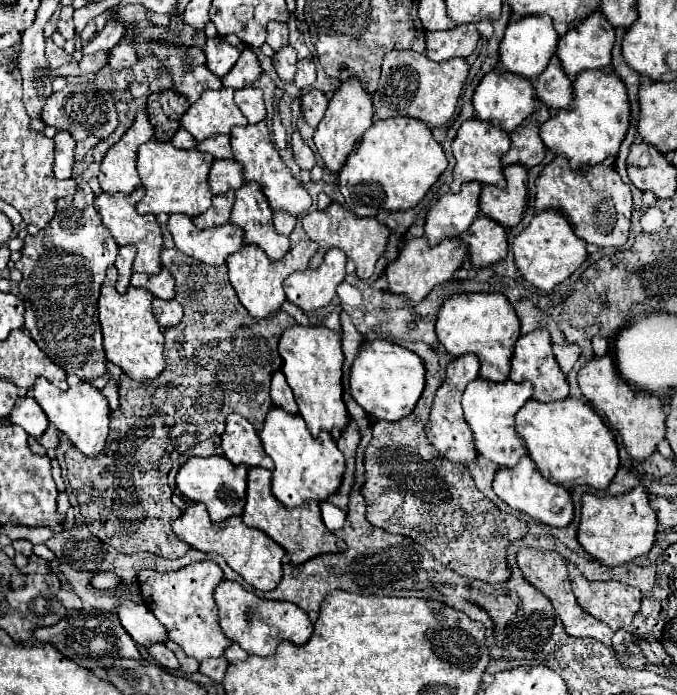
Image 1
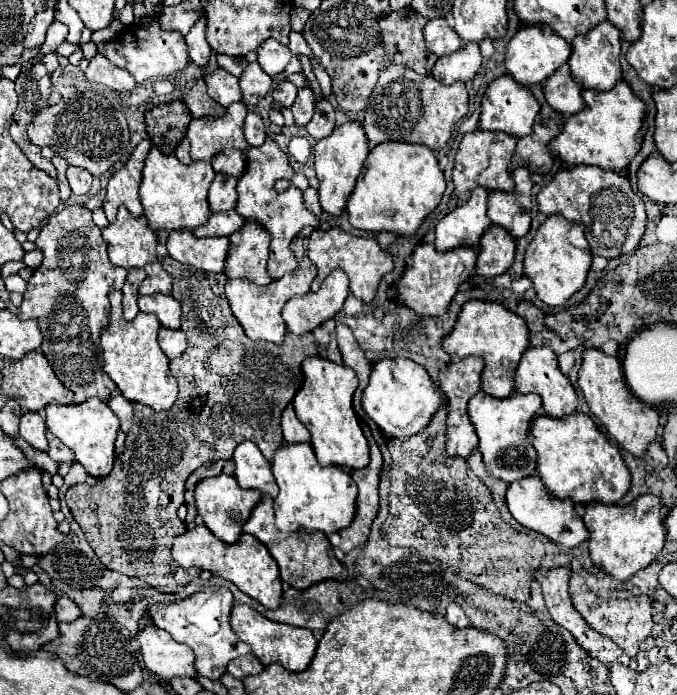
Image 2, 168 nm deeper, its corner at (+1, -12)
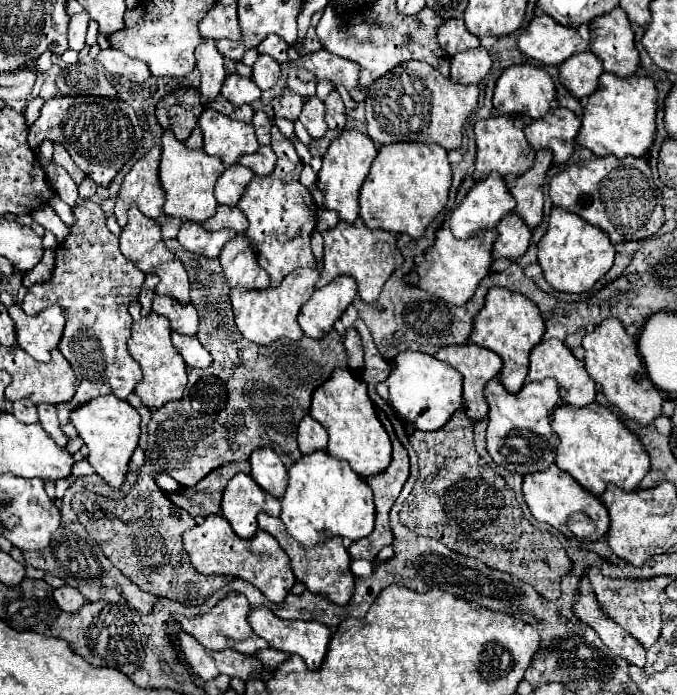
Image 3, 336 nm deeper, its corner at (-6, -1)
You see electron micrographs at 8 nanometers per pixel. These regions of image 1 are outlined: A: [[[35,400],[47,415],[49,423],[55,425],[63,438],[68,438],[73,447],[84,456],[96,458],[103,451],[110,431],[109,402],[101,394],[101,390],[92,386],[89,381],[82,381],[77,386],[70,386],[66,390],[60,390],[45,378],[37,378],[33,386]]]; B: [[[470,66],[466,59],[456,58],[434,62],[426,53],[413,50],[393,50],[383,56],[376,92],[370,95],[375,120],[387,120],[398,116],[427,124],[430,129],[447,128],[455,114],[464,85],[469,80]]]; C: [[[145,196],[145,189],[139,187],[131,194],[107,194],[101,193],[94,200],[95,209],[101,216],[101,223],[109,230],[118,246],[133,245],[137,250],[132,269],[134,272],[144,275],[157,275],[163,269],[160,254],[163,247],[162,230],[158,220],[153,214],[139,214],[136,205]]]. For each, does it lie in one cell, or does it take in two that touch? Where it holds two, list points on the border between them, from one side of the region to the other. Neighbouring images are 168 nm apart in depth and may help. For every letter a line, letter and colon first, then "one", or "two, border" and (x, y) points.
A: one
B: one
C: one

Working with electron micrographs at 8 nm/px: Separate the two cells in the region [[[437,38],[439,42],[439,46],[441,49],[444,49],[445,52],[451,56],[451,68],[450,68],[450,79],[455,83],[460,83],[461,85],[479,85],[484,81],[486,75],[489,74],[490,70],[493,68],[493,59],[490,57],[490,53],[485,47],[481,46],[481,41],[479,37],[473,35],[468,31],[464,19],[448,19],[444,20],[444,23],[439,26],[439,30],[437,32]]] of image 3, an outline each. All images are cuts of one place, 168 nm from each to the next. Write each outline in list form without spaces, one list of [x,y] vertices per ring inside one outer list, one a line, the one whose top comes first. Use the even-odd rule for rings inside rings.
[[[448,19],[439,26],[437,32],[439,46],[449,56],[464,53],[469,49],[478,49],[481,46],[479,37],[468,31],[464,19]]]
[[[485,47],[469,49],[451,56],[450,79],[461,85],[479,85],[493,68],[493,59]]]

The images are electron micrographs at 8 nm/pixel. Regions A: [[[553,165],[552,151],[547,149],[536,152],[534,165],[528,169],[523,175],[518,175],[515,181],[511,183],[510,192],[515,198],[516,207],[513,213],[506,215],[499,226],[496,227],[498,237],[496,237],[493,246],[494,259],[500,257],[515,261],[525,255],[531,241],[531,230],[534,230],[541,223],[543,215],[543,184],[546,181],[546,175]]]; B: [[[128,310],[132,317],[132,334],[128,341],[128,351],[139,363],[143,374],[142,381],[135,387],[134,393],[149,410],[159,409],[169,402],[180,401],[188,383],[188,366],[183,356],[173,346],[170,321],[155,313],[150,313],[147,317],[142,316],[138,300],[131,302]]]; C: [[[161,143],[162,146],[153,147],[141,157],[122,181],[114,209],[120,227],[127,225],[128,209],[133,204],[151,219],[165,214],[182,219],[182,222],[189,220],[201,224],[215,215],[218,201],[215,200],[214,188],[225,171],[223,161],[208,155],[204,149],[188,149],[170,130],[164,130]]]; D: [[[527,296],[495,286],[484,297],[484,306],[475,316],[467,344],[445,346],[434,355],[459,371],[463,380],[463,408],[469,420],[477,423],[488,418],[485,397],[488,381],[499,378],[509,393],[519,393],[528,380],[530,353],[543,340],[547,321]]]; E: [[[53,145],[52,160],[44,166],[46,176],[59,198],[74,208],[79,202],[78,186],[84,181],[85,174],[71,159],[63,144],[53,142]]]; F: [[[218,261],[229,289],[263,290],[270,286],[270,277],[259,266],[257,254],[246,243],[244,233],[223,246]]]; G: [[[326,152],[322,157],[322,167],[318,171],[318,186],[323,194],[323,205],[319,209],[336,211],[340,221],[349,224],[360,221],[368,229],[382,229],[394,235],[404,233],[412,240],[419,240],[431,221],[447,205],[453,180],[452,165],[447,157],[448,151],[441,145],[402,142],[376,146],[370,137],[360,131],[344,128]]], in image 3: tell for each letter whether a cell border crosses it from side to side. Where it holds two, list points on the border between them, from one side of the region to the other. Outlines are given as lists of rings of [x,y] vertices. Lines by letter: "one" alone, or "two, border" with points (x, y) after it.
A: two, border (513, 212), (516, 212), (522, 218), (522, 221), (530, 230)
B: one
C: two, border (160, 146), (158, 178), (164, 192), (162, 206), (164, 213)
D: two, border (468, 342), (489, 348), (501, 359), (502, 366), (497, 375), (498, 377)
E: two, border (51, 161), (58, 164), (78, 185)
F: one
G: two, border (378, 146), (377, 154), (360, 185), (357, 199), (359, 220)

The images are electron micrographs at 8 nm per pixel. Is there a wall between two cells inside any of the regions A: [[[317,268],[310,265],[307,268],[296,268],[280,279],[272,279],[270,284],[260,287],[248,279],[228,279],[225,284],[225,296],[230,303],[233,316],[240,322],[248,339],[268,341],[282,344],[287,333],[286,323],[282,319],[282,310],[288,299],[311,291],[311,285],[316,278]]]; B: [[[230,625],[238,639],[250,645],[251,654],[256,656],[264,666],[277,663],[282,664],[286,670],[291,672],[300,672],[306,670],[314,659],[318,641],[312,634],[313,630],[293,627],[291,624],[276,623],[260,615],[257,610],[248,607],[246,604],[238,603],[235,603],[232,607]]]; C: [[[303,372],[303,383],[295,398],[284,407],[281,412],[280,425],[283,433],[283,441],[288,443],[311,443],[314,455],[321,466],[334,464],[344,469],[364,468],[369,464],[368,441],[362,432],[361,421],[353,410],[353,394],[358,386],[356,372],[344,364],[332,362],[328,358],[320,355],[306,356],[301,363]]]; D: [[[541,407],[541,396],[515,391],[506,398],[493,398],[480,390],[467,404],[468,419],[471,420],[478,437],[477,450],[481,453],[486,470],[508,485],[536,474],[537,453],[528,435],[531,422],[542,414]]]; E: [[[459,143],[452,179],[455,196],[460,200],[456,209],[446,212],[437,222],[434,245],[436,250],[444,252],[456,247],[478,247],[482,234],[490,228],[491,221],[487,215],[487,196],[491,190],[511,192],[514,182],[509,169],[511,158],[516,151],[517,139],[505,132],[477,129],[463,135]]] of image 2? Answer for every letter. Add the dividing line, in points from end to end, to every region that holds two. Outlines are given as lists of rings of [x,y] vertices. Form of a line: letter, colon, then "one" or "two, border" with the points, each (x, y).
A: one
B: one
C: two, border (291, 403), (295, 415), (309, 432), (311, 442)
D: one
E: two, border (489, 190), (478, 185), (470, 193), (467, 200), (460, 204)

